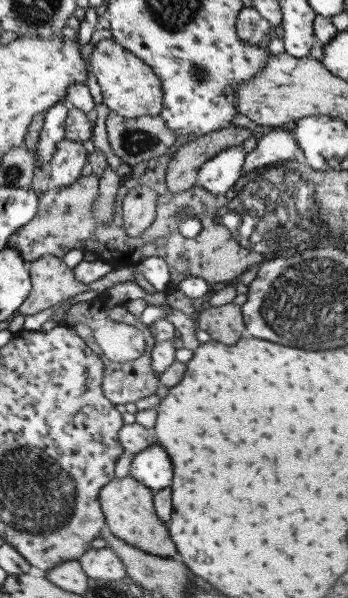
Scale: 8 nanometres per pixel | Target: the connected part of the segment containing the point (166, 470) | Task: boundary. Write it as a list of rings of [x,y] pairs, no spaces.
[[[153,444],[134,454],[128,476],[149,487],[153,492],[169,486],[173,480],[173,466],[169,454],[161,444]]]

